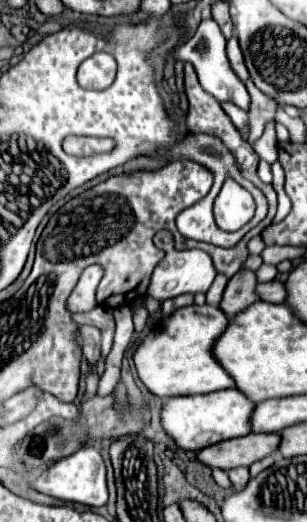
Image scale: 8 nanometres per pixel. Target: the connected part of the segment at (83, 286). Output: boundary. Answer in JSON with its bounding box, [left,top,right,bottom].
[67,266,103,314]

